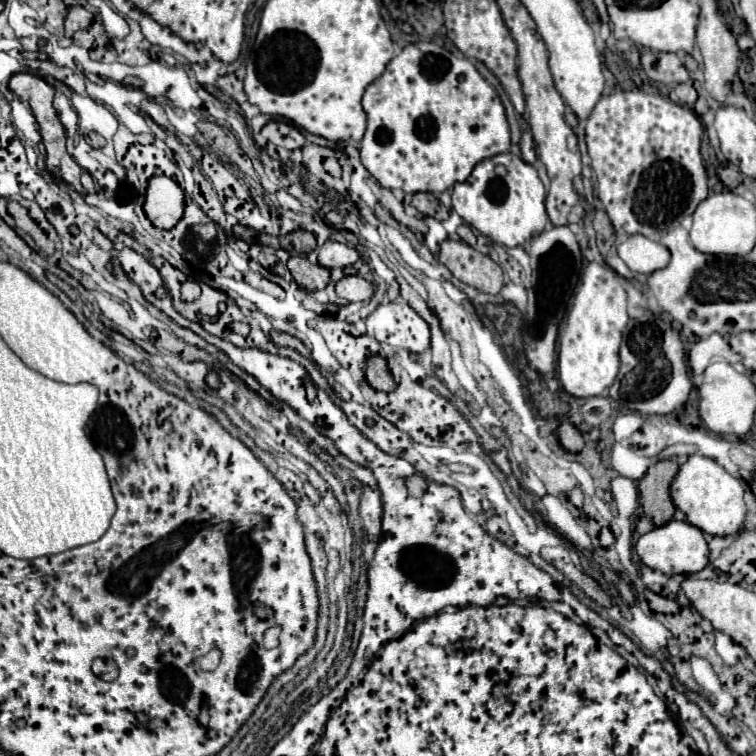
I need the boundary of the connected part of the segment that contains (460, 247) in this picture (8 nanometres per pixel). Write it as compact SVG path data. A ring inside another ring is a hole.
M444 240L440 244L438 258L458 280L474 286L480 292L498 294L504 284L500 264L462 240Z

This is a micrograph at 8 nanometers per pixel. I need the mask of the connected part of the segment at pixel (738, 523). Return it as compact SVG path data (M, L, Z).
M692 454L680 466L670 492L676 508L686 512L688 522L698 526L702 532L712 536L728 536L742 528L746 518L746 502L744 488L738 478L728 474L716 460Z

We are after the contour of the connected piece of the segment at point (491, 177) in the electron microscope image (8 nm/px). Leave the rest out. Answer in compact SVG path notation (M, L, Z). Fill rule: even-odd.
M514 152L482 160L464 182L454 184L452 188L452 208L464 218L464 222L508 248L524 246L532 236L546 228L548 214L544 200L546 190L538 178L536 168ZM496 164L504 164L508 168L506 178L498 178L494 174Z

